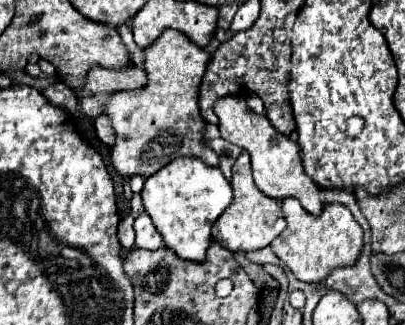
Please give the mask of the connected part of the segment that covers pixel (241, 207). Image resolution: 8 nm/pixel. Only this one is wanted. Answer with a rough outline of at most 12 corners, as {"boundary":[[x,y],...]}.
{"boundary":[[249,152],[233,166],[233,202],[213,240],[231,252],[267,248],[283,230],[279,202],[251,176]]}

